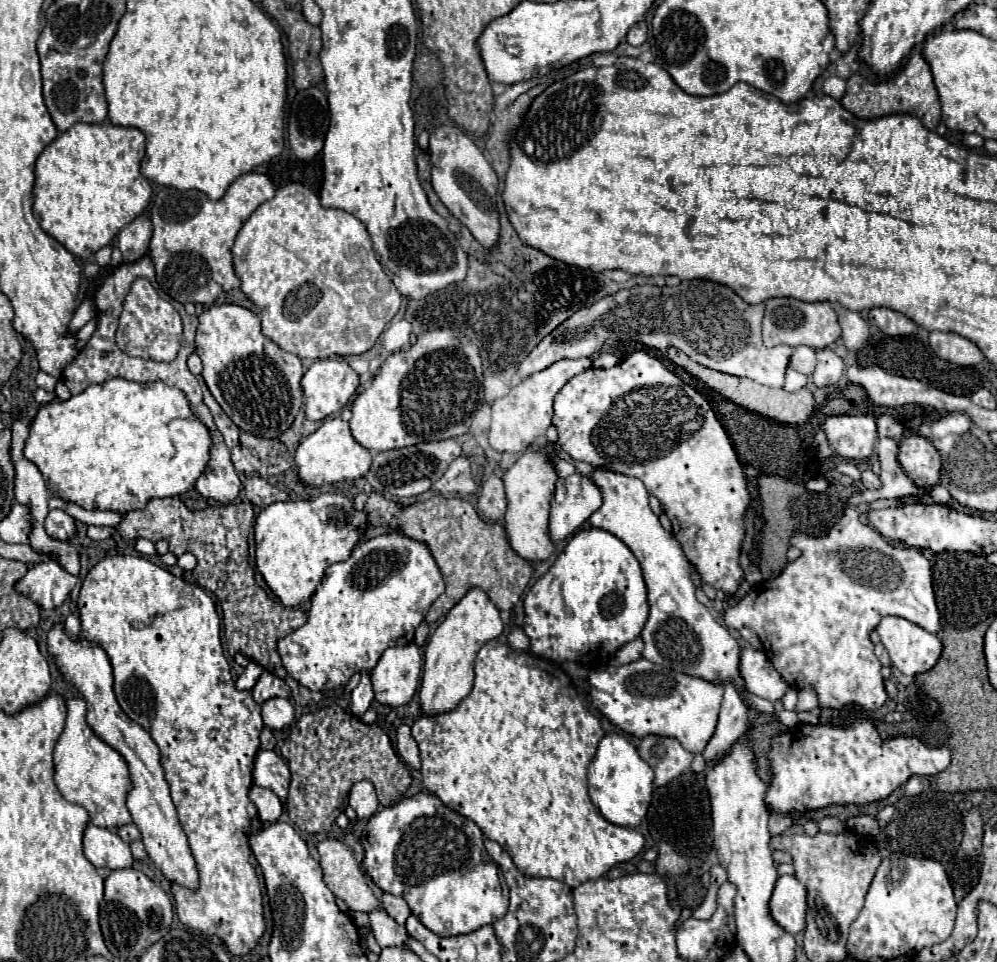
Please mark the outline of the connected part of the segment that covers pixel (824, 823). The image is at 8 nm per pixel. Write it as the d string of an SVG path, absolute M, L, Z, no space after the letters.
M823 817L819 821L819 829L827 831L827 833L839 833L839 831L845 829L845 823L841 819L837 819L837 817Z

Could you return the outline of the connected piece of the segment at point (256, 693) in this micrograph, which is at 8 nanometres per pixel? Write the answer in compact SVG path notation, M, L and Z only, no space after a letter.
M263 671L259 681L255 683L255 687L251 689L251 695L253 695L255 703L261 705L263 701L273 699L273 697L285 697L285 699L289 699L291 697L291 689L289 689L289 685L283 679L271 675L269 671Z

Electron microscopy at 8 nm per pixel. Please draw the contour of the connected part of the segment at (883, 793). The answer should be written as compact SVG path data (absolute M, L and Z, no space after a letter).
M857 719L849 727L797 725L773 739L769 753L773 779L767 791L771 811L813 811L827 805L873 803L885 799L911 775L937 775L949 761L947 747L925 747L917 737L895 737L883 741L867 719Z

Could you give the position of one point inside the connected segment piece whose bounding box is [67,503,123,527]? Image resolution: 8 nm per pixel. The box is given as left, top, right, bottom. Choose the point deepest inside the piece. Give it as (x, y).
(112, 518)

